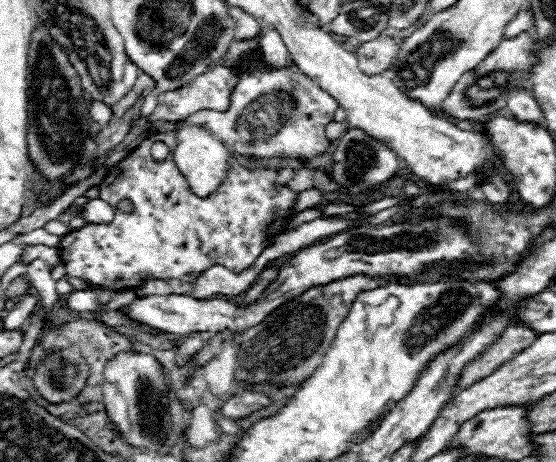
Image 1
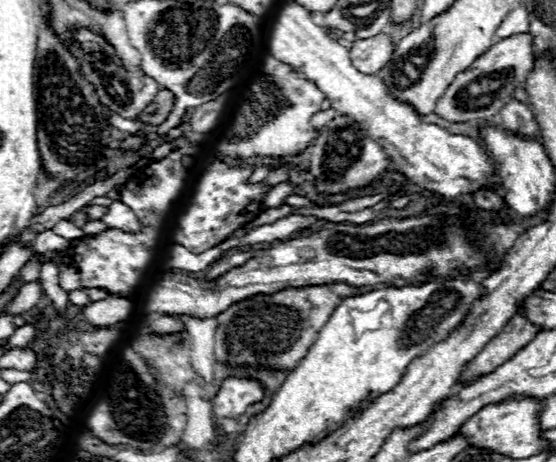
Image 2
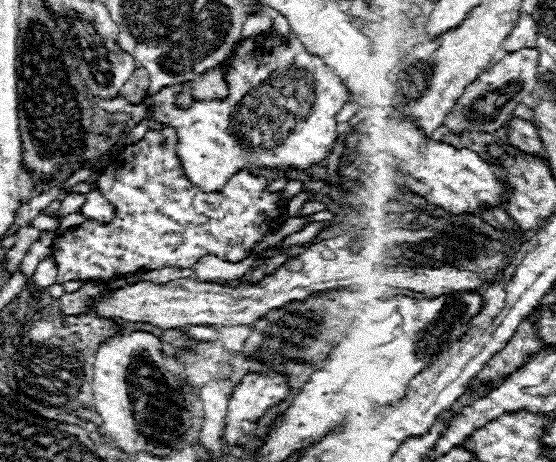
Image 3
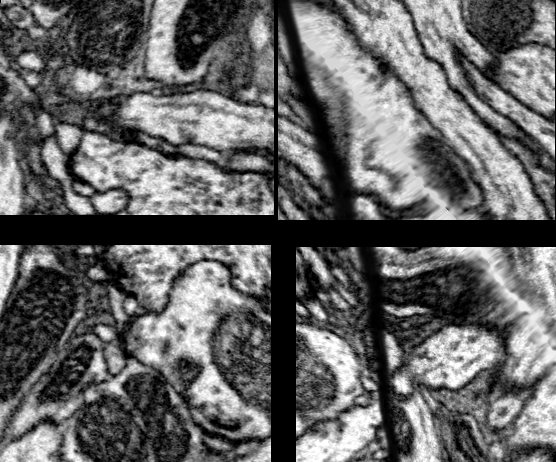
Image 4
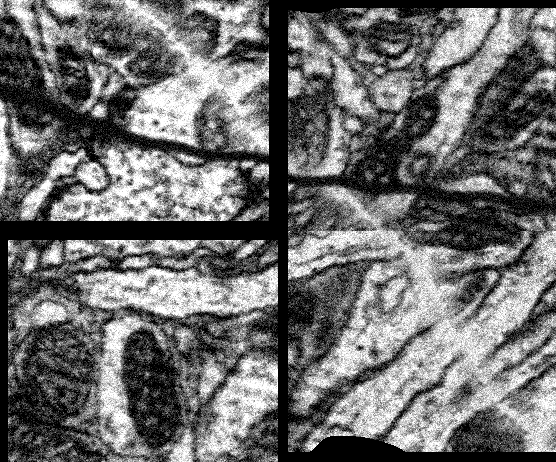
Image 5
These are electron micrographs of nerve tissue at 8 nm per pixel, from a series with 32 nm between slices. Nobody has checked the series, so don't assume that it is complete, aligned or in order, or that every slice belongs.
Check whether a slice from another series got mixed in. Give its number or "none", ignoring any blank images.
none

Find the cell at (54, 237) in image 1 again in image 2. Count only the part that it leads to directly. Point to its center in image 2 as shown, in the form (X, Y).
(45, 241)

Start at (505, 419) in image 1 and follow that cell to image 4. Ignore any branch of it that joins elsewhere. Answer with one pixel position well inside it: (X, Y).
(537, 77)

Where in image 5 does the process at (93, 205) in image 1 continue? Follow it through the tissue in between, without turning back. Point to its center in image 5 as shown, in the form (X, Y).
(90, 175)

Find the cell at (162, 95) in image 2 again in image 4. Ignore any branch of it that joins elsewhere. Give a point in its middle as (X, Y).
(114, 354)

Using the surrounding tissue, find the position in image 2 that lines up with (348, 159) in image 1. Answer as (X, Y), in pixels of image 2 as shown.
(330, 149)

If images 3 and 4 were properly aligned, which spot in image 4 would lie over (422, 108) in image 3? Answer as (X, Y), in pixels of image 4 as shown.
(413, 416)

